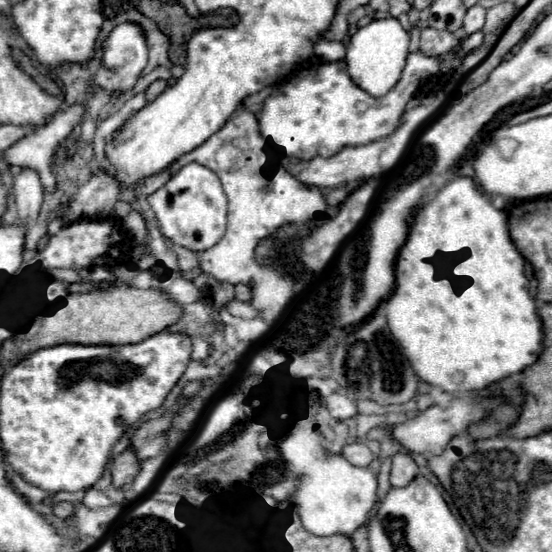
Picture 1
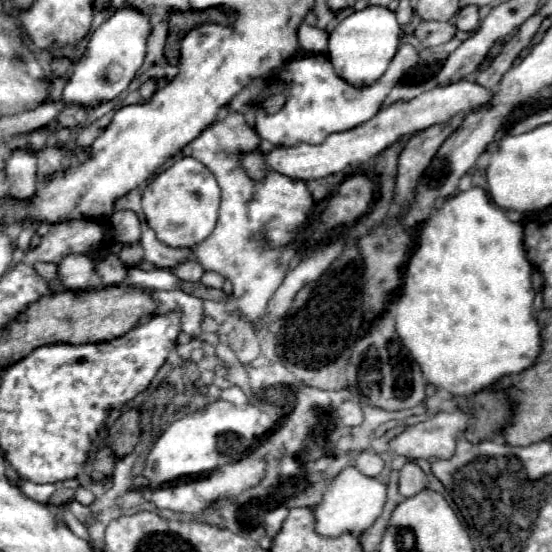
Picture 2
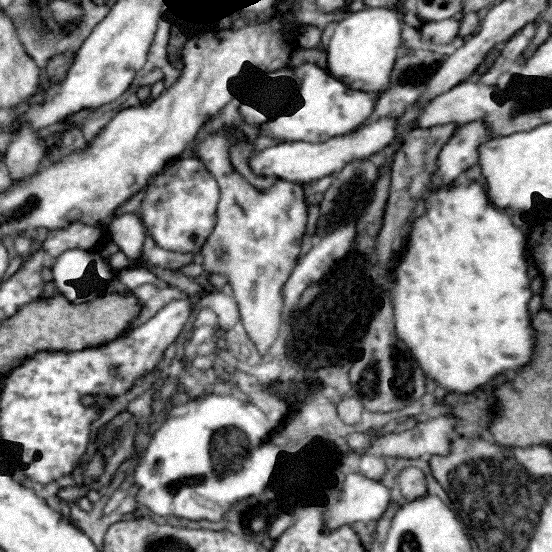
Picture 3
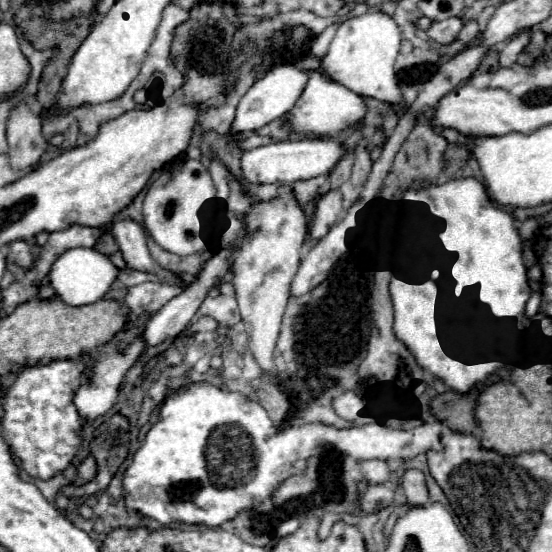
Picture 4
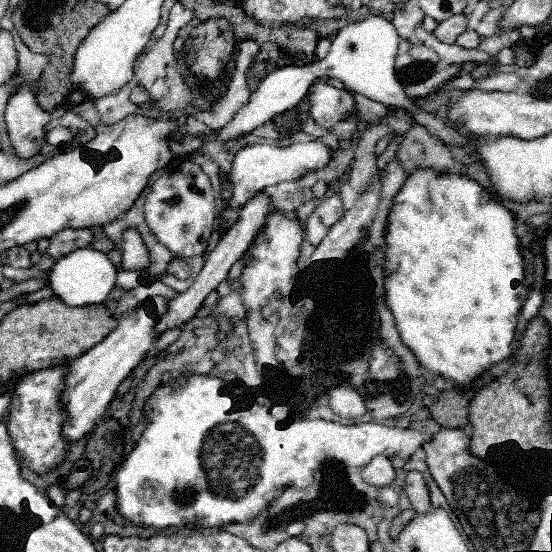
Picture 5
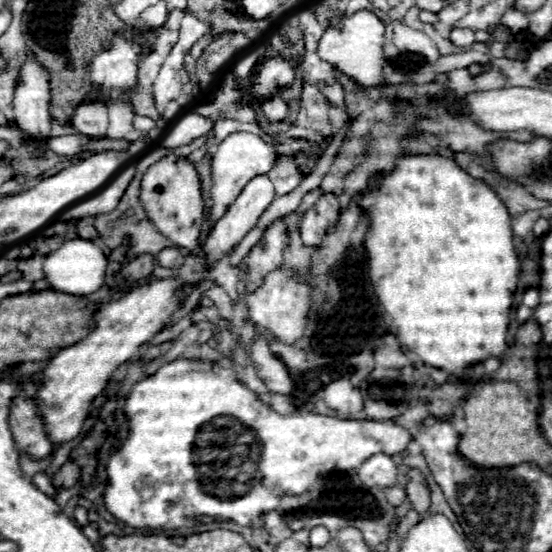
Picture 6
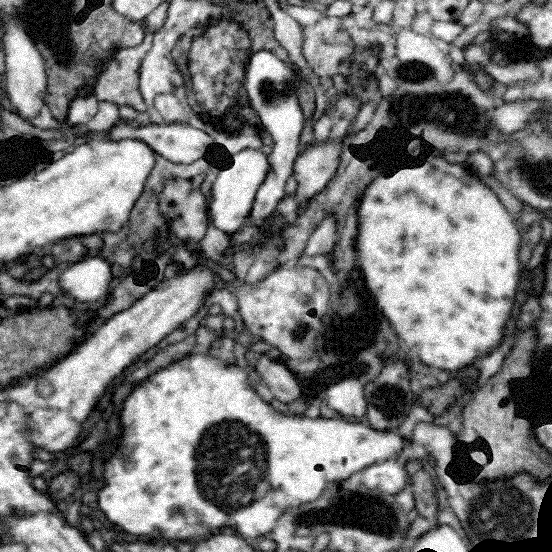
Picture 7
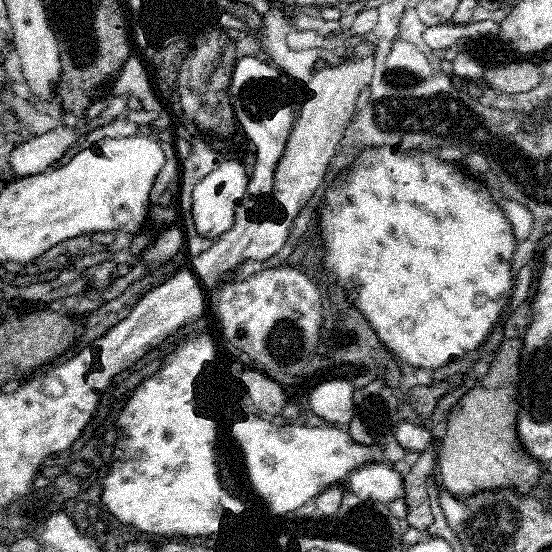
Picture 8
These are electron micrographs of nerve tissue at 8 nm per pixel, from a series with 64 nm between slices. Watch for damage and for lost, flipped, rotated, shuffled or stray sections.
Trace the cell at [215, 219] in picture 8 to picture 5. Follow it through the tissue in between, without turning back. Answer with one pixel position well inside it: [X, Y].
[255, 167]

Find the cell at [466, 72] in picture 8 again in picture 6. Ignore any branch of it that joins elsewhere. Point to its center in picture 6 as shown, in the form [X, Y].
[460, 38]

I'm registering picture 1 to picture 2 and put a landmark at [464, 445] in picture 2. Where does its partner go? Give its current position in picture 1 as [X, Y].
[456, 439]

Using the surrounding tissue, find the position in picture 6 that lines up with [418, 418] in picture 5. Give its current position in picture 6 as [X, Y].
[415, 415]

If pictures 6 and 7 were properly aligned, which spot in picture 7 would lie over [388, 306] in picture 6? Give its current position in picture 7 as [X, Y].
[391, 310]

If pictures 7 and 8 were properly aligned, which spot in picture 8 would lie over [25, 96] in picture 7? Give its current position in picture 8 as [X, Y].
[40, 91]

